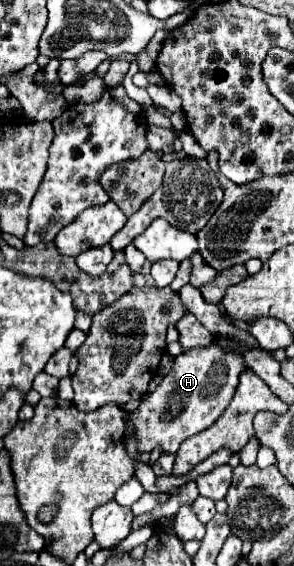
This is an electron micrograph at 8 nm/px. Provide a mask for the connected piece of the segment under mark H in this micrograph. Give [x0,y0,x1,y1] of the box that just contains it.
[125,344,243,454]

